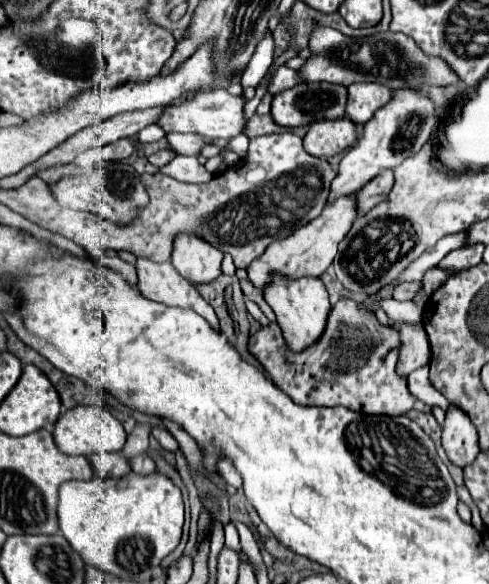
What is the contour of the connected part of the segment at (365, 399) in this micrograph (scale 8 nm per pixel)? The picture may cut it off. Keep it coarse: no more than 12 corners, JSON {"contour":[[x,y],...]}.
{"contour":[[353,300],[293,354],[277,322],[249,338],[301,406],[387,416],[415,406],[399,332]]}

